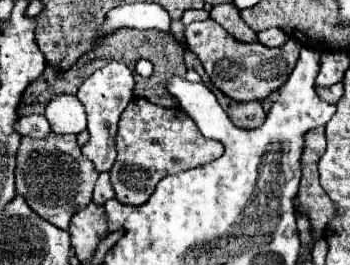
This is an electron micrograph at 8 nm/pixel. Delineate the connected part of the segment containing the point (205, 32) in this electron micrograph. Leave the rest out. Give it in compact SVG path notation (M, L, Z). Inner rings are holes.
M213 19L187 25L183 31L183 39L187 47L201 59L213 85L235 101L253 101L253 99L261 101L269 97L273 91L277 91L291 75L301 49L301 45L293 39L289 39L283 47L275 49L265 47L261 43L241 43L233 39Z

